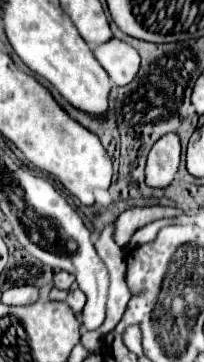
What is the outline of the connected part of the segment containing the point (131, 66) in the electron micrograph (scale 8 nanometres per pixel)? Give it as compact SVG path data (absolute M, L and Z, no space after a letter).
M112 38L108 44L96 46L94 56L116 86L130 84L138 74L140 54L122 40Z

